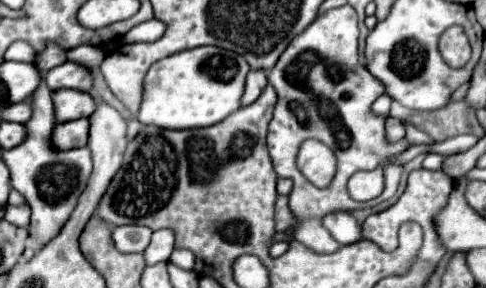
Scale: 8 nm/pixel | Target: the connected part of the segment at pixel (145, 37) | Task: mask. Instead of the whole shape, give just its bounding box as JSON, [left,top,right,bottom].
[124,19,166,43]

